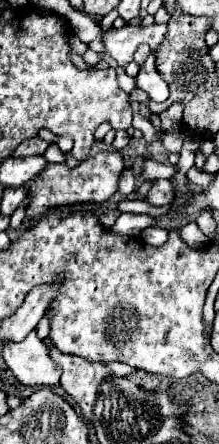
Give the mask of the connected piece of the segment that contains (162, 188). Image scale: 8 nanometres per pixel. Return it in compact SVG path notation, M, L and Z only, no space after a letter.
M154 180L154 186L150 188L146 202L152 206L166 206L168 202L172 202L172 194L174 186L170 180Z

